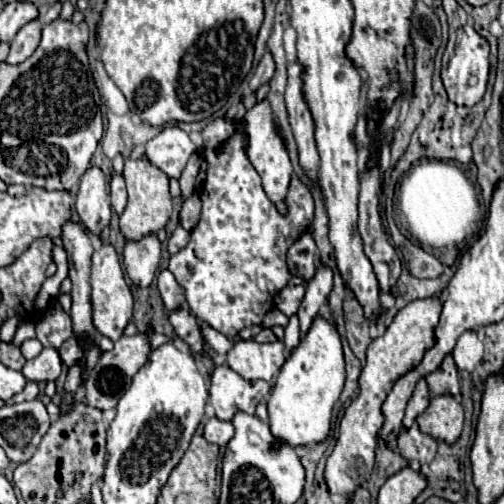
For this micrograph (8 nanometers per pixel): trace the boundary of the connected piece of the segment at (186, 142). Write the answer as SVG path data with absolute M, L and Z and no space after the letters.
M167 126L147 142L145 156L169 178L179 178L195 150L197 146L191 142L187 132L183 132L179 126Z

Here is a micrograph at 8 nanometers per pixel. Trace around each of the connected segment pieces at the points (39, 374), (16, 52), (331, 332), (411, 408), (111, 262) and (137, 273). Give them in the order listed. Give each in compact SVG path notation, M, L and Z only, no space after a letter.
M45 348L37 358L31 358L23 366L23 376L29 382L49 382L57 380L63 370L63 364L59 360L59 352L53 348Z
M31 20L17 32L15 40L11 42L11 52L7 56L7 64L25 62L39 46L39 40L41 40L41 24L39 24L39 20Z
M315 316L301 344L291 350L271 390L267 410L273 436L283 438L291 446L307 446L325 440L331 430L333 404L339 400L343 386L345 362L337 326L331 318Z
M421 378L417 382L417 386L413 390L413 396L411 396L411 400L407 404L407 410L405 410L405 418L403 418L405 428L409 428L415 422L415 418L427 408L427 404L429 404L429 388L427 388L427 382Z
M103 244L103 248L93 254L93 266L91 266L91 306L93 306L93 324L95 324L97 332L107 336L109 340L117 342L123 336L125 326L129 324L129 320L133 316L133 296L131 296L129 286L125 284L117 252L109 244Z
M147 234L141 240L129 240L123 252L123 264L133 284L145 288L153 282L161 258L161 242L155 234Z

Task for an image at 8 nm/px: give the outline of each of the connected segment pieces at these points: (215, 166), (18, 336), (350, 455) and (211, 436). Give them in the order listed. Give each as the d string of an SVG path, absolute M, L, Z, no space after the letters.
M219 116L201 130L201 136L203 144L217 144L215 150L203 150L203 158L207 162L207 178L201 192L203 212L197 230L191 232L189 244L171 256L169 270L173 272L177 284L183 288L191 312L199 320L207 322L213 330L225 334L227 338L235 338L245 326L263 322L265 314L275 306L277 292L285 288L293 278L287 266L287 250L295 244L295 240L299 240L299 236L307 232L313 220L315 202L311 190L297 176L293 176L285 196L287 212L281 214L277 210L277 206L263 192L259 174L247 158L247 136L241 122Z
M23 323L18 327L11 344L19 348L25 340L35 337L35 325L33 323Z
M433 296L425 300L413 300L405 308L397 312L393 322L389 324L387 332L379 338L375 338L369 344L367 360L359 376L359 396L351 400L349 408L345 410L341 424L339 424L339 438L337 444L327 458L325 466L325 482L327 490L331 494L339 494L345 498L351 498L355 490L369 480L373 470L373 458L377 448L377 436L383 426L383 414L381 404L385 402L387 394L395 386L395 382L405 376L409 370L413 370L425 356L429 348L435 346L435 328L439 324L443 302Z
M213 416L207 420L207 424L203 428L203 438L211 444L217 444L219 448L225 448L227 442L233 438L233 424Z

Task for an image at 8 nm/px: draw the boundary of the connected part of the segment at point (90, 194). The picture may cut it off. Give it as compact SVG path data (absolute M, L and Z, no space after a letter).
M93 166L89 168L81 182L75 196L75 208L81 218L81 224L95 236L101 236L103 228L111 222L111 204L105 174Z

